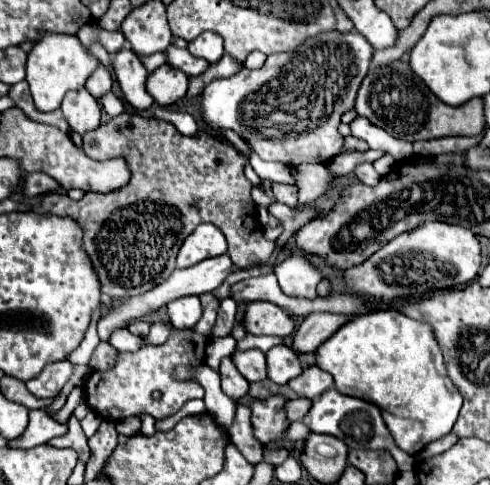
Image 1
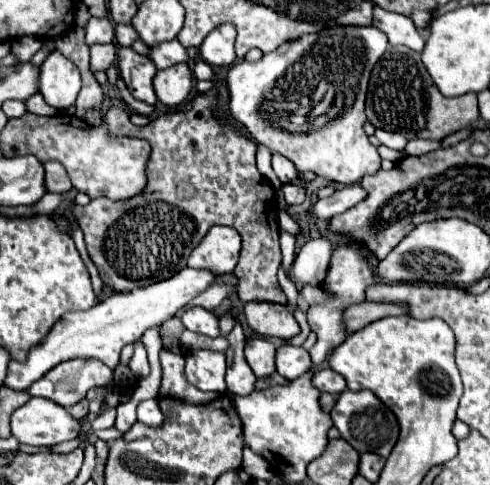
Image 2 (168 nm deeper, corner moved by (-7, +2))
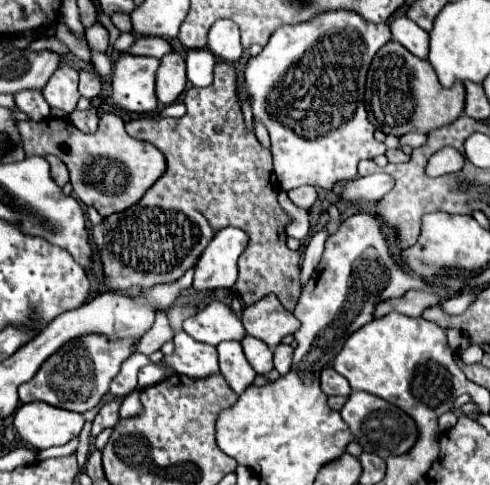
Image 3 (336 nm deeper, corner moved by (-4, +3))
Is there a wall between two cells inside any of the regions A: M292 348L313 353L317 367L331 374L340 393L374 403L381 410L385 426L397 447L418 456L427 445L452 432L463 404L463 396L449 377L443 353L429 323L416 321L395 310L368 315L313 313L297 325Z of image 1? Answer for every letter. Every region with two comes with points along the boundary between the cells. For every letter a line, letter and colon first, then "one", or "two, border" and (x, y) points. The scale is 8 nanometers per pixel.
A: two, border (352, 316), (329, 336), (316, 349), (314, 354)

